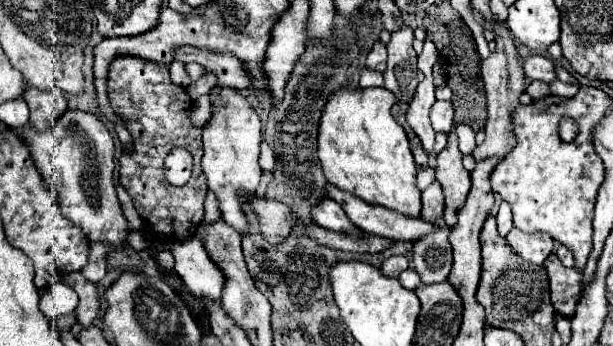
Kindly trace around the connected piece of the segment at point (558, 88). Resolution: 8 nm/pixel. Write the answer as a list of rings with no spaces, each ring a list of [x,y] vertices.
[[[558,79],[556,81],[550,81],[550,93],[554,93],[554,95],[576,95],[578,89],[580,89],[578,83],[570,85],[570,83],[562,83]]]

